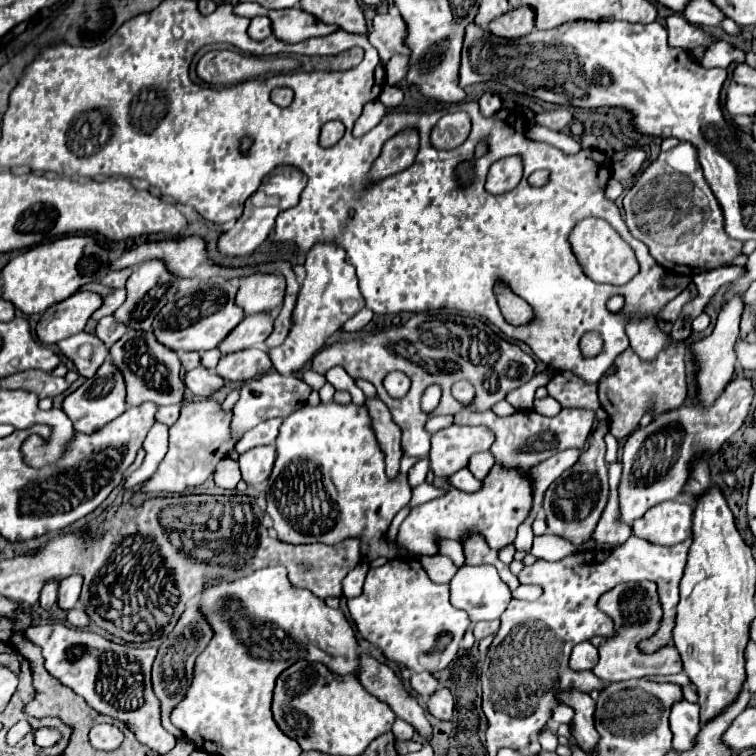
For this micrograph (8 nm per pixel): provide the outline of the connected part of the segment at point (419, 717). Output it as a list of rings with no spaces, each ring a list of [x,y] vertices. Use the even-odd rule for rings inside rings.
[[[360,655],[360,659],[362,659],[360,683],[366,687],[366,691],[378,697],[380,701],[388,703],[396,717],[410,723],[416,729],[416,733],[424,737],[424,741],[430,741],[432,725],[426,719],[426,711],[418,705],[416,697],[410,697],[402,679],[396,677],[396,673],[388,665],[378,663],[370,655]]]

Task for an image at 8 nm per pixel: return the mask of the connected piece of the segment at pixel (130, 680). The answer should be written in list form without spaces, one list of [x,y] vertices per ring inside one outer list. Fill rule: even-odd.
[[[62,623],[34,625],[24,631],[24,637],[42,649],[44,667],[60,683],[84,697],[92,709],[110,715],[128,725],[136,739],[160,755],[166,755],[176,745],[176,737],[160,723],[160,701],[152,691],[150,671],[156,657],[156,647],[134,649],[104,639],[86,629],[66,627]]]

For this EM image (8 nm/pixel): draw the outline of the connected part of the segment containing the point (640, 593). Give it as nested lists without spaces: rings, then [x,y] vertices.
[[[640,581],[640,583],[622,583],[614,587],[612,591],[604,593],[598,601],[598,607],[608,613],[614,619],[616,625],[616,635],[606,639],[598,651],[600,651],[600,661],[594,667],[594,673],[598,677],[610,677],[612,683],[616,681],[628,681],[628,679],[638,679],[638,677],[650,677],[650,675],[674,675],[682,671],[680,655],[676,647],[664,647],[664,651],[656,651],[656,655],[644,655],[638,649],[638,641],[652,635],[660,623],[660,603],[658,603],[658,591],[656,583],[652,581]]]

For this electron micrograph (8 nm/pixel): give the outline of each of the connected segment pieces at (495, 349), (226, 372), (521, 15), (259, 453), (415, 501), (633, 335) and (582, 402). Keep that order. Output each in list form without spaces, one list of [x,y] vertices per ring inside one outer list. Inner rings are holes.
[[[454,309],[416,313],[406,323],[388,333],[372,335],[358,341],[338,341],[314,357],[312,369],[324,375],[334,365],[342,365],[354,379],[366,379],[376,385],[378,397],[388,405],[394,423],[402,429],[402,449],[412,457],[424,457],[430,451],[430,435],[424,431],[424,423],[428,417],[454,415],[456,411],[460,411],[460,401],[456,401],[450,393],[450,387],[456,381],[468,379],[476,389],[470,407],[474,411],[486,411],[494,403],[502,401],[512,389],[528,383],[534,375],[534,359],[526,355],[516,343],[500,337],[482,319]],[[396,369],[412,379],[412,387],[404,399],[392,399],[382,385],[382,379]],[[486,377],[488,391],[484,389]],[[432,383],[442,387],[442,399],[432,413],[424,413],[420,409],[420,397]]]
[[[244,349],[222,355],[216,365],[216,373],[226,381],[248,381],[256,375],[264,375],[272,369],[272,361],[262,349]]]
[[[532,7],[510,9],[508,13],[490,21],[488,29],[498,37],[508,37],[508,39],[524,37],[534,29],[534,11]]]
[[[264,445],[264,447],[248,449],[238,459],[238,467],[240,467],[242,479],[248,485],[256,485],[256,483],[266,481],[270,471],[272,471],[274,459],[276,459],[276,447],[274,445]]]
[[[427,482],[418,485],[414,491],[412,491],[412,499],[408,503],[408,507],[416,507],[416,505],[422,505],[426,501],[430,501],[432,497],[440,495],[440,489],[436,489],[434,485],[428,485]]]
[[[656,319],[630,321],[628,323],[628,339],[630,339],[630,347],[634,349],[634,353],[644,361],[656,359],[656,355],[666,345],[672,343],[672,337],[658,329]]]
[[[560,371],[558,375],[552,375],[550,395],[562,407],[580,407],[580,409],[592,409],[592,411],[600,409],[598,383],[594,385],[584,383],[580,377],[568,371]]]

